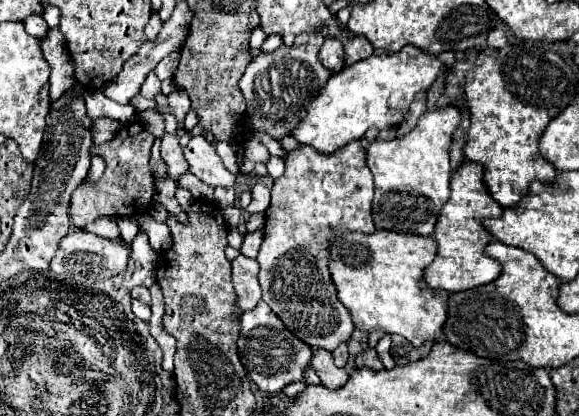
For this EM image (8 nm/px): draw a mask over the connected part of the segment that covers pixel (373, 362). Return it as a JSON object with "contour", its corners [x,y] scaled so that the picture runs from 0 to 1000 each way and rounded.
{"contour":[[[634,837],[627,851],[617,851],[617,885],[641,885],[641,889],[658,889],[661,885],[648,837]]]}

